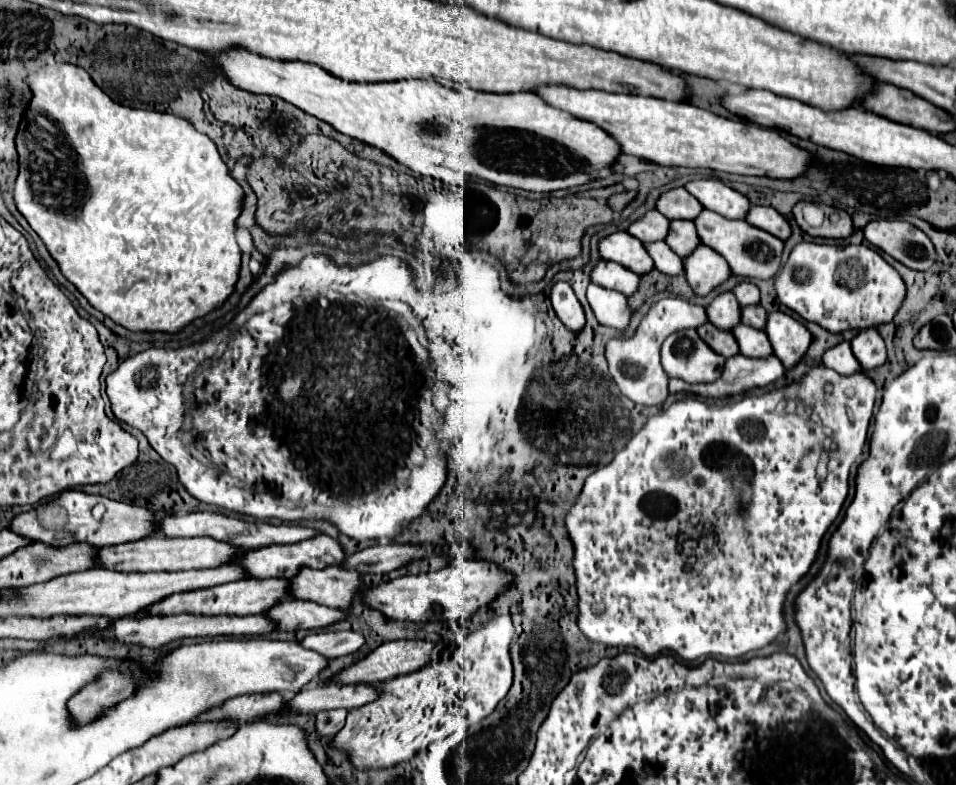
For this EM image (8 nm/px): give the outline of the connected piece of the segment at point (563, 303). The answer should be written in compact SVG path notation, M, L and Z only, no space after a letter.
M556 282L550 290L550 302L556 312L556 316L574 332L582 328L584 320L584 310L574 294L574 290L566 282Z

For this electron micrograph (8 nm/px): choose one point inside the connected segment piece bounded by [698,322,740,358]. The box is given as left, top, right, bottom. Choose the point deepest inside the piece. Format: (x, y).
(722, 341)

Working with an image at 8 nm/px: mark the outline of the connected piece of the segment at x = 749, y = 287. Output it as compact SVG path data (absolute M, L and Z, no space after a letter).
M740 282L734 286L734 296L738 298L740 306L750 306L750 304L758 304L760 302L760 292L752 282Z

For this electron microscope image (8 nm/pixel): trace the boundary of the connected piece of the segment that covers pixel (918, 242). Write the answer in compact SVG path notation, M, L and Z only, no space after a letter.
M874 220L864 228L864 238L902 262L912 270L928 270L934 264L936 252L928 236L902 220Z

